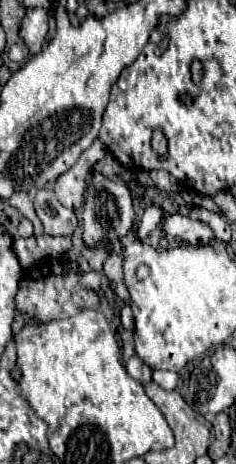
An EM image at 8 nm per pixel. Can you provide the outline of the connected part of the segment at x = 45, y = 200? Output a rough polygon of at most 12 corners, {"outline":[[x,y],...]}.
{"outline":[[52,189],[34,209],[46,235],[72,235],[78,221]]}

